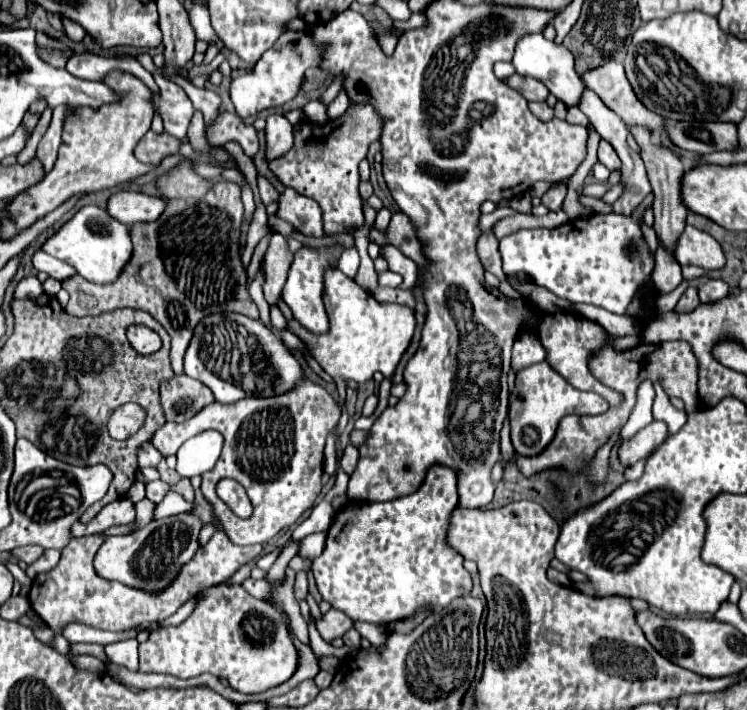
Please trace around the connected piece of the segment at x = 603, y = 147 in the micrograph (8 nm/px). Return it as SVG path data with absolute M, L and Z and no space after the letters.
M600 141L600 147L598 147L598 161L602 165L606 165L610 171L612 169L618 169L620 167L620 157L616 157L616 151L612 149L612 145L608 145L608 141Z

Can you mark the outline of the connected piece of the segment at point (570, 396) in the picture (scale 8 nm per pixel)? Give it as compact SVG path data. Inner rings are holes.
M536 363L524 367L516 375L516 385L510 395L510 435L512 445L520 455L538 455L554 437L556 427L564 415L584 415L588 411L588 395L558 375L548 363Z

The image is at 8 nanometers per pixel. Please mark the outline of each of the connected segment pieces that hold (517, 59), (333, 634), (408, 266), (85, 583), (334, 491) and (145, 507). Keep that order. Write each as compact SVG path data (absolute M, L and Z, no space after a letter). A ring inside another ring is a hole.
M532 33L532 35L524 35L520 37L520 41L516 43L516 55L514 55L514 67L520 75L528 75L534 79L540 79L554 97L562 99L568 107L578 105L580 95L582 95L582 79L574 69L574 55L564 47L558 45L556 41L548 41L544 39L542 33Z
M334 609L334 611L328 611L326 615L322 615L322 621L316 621L316 627L318 627L322 639L332 643L332 639L342 637L348 629L352 629L354 621L346 613L340 613Z
M388 247L386 251L386 259L388 259L388 265L392 271L400 273L404 278L403 283L399 287L400 289L409 289L414 285L416 281L416 263L408 257L404 257L396 247Z
M216 531L208 541L208 545L198 549L194 559L182 567L176 581L162 593L152 595L146 591L130 589L118 581L100 579L96 575L92 561L102 543L104 543L102 535L86 535L72 539L68 547L62 549L60 563L52 571L42 573L32 581L32 589L28 593L30 607L38 617L46 621L46 625L56 635L62 635L64 627L70 623L82 623L102 631L126 631L140 625L148 625L152 621L162 621L174 615L178 607L182 607L196 593L200 593L206 587L220 585L230 575L234 575L242 565L254 561L262 553L262 545L240 547L230 543L230 539L222 531Z
M339 465L335 485L327 492L327 494L325 495L325 500L331 503L334 498L346 495L348 489L348 482L349 475L344 473L341 466Z
M142 499L134 505L136 511L136 523L134 523L134 531L146 527L152 521L152 513L156 509L156 503L152 503L150 499Z

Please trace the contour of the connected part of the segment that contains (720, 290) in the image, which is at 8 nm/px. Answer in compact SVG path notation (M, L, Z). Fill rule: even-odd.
M708 279L698 287L698 295L702 303L722 299L726 293L728 293L728 283L724 283L722 279Z

